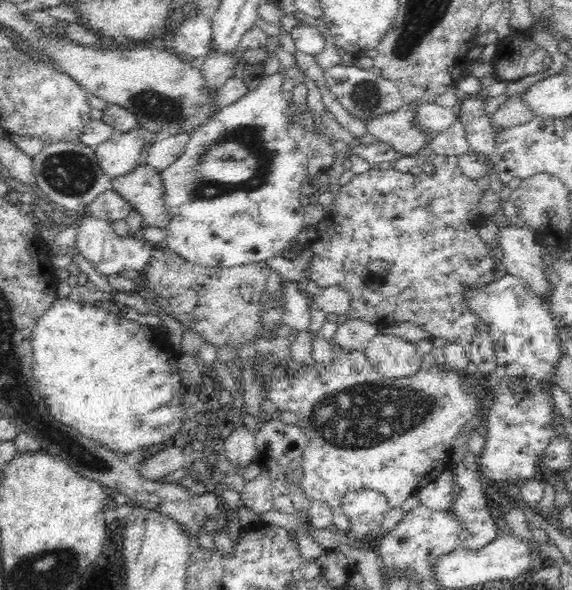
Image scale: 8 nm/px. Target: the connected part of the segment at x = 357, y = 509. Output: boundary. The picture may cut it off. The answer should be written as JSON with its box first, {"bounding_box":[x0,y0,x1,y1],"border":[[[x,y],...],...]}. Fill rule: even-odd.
{"bounding_box":[342,490,390,540],"border":[[[375,490],[349,492],[342,501],[342,512],[350,522],[345,538],[360,540],[367,536],[376,537],[379,524],[390,509],[387,497]]]}

